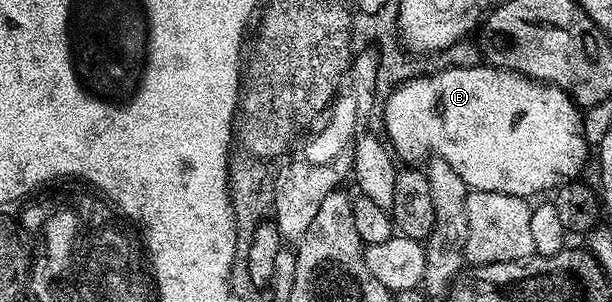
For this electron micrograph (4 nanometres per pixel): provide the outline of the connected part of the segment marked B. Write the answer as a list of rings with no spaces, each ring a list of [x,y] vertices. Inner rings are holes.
[[[483,66],[484,68],[448,68],[445,72],[436,72],[433,76],[428,76],[429,74],[421,74],[418,76],[413,76],[411,78],[405,79],[403,82],[396,85],[393,88],[392,93],[383,101],[384,103],[384,132],[383,135],[386,137],[387,143],[390,145],[391,151],[395,153],[397,157],[401,161],[404,162],[412,162],[415,156],[424,156],[427,157],[431,154],[433,157],[445,160],[446,162],[450,162],[450,166],[454,166],[454,170],[458,170],[458,174],[462,178],[462,182],[466,182],[468,184],[469,189],[475,190],[477,192],[497,192],[498,194],[510,194],[511,196],[522,196],[525,198],[533,198],[532,196],[536,196],[539,192],[544,192],[547,188],[550,190],[555,189],[557,186],[563,184],[565,181],[575,181],[577,177],[580,176],[580,167],[583,166],[584,163],[588,160],[588,140],[584,137],[584,124],[580,121],[580,115],[582,115],[581,109],[577,106],[575,102],[573,102],[570,97],[568,97],[564,91],[560,88],[556,88],[553,84],[542,84],[539,80],[531,80],[528,76],[523,76],[522,74],[518,74],[517,72],[511,72],[509,68],[493,68],[491,66]]]

